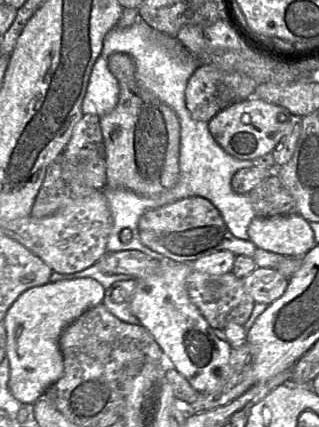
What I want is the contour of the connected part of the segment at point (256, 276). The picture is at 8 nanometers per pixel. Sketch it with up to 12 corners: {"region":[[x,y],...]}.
{"region":[[258,266],[242,280],[255,303],[268,306],[289,279]]}

